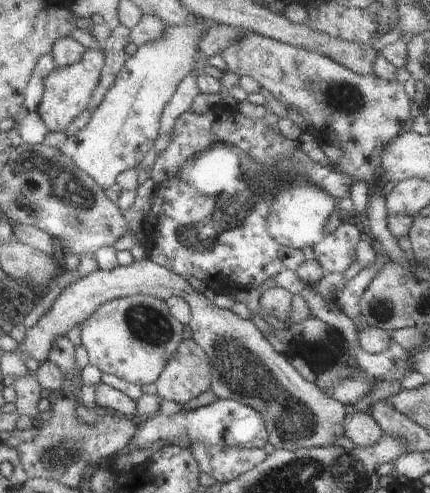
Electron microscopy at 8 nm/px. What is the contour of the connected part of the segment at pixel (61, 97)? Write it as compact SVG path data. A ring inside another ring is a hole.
M93 48L86 49L81 61L71 66L56 68L47 76L38 113L43 122L45 122L45 126L51 132L63 132L83 110L89 109L89 103L101 82L105 63L105 55L99 52L99 50Z

